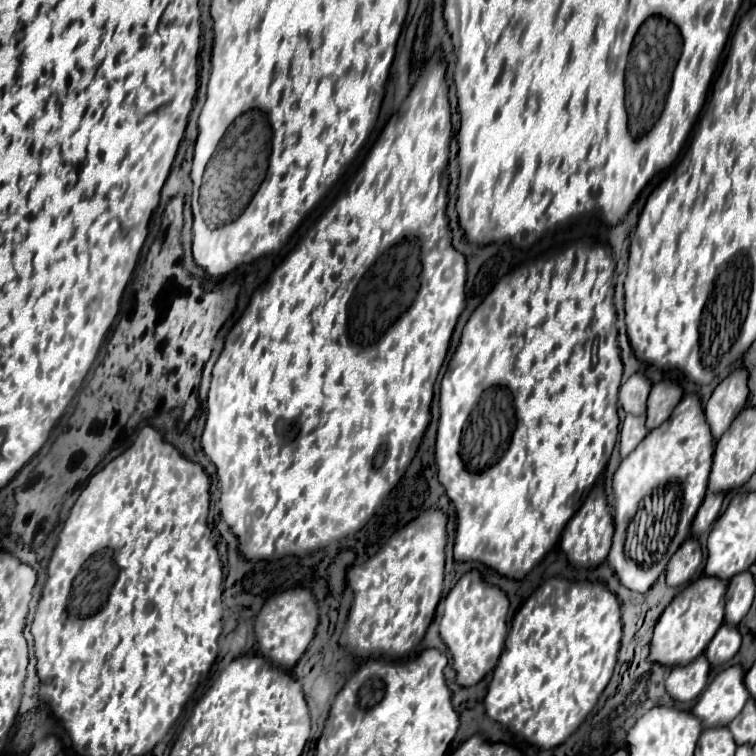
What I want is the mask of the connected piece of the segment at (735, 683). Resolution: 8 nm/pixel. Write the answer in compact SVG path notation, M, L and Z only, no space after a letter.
M741 664L723 668L701 692L693 714L703 722L703 728L727 726L745 706L749 692L743 682Z

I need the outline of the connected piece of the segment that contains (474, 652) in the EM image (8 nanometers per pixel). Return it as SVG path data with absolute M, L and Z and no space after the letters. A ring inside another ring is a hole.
M469 570L443 598L443 606L445 612L439 628L441 638L453 656L453 666L457 670L457 684L473 686L487 672L495 668L499 654L503 650L503 642L507 636L507 610L509 610L507 594L501 588L487 584L477 570Z

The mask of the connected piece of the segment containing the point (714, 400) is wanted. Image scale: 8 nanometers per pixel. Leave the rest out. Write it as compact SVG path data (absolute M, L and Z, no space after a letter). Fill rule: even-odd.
M737 368L733 372L729 372L713 390L711 398L707 400L707 424L715 436L715 440L719 440L719 436L725 432L725 428L731 424L731 420L737 416L737 412L741 412L747 404L747 370L745 368Z

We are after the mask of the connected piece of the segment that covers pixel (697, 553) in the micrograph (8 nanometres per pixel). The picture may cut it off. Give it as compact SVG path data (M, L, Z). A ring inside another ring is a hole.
M689 536L677 548L677 552L671 556L671 560L667 564L667 584L669 586L687 584L695 576L695 572L701 564L701 558L703 558L703 554L701 554L699 542L693 536Z

